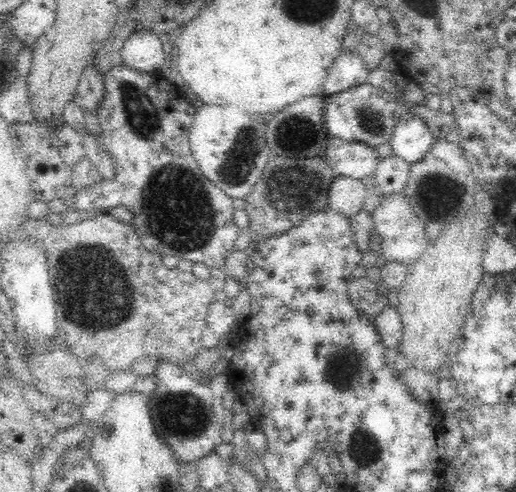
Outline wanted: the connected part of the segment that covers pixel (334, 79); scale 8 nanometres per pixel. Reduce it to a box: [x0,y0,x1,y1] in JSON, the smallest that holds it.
[325,48,370,95]

